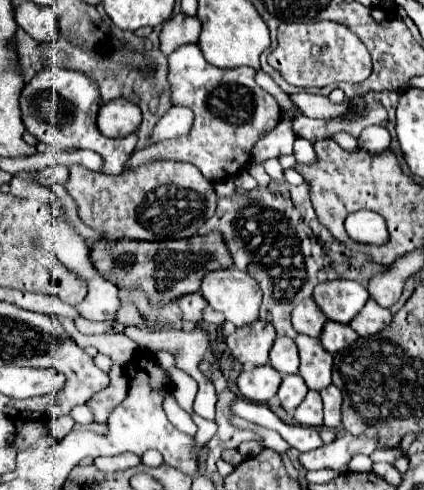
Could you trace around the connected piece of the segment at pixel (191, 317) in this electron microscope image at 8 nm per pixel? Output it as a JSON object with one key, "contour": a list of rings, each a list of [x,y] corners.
{"contour":[[[192,293],[192,295],[184,295],[178,301],[178,307],[182,311],[182,321],[190,323],[190,325],[198,325],[202,321],[202,311],[206,309],[206,299],[200,293]]]}

